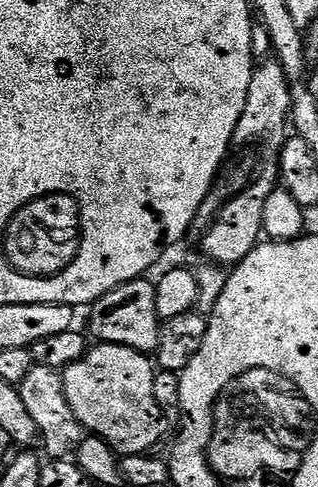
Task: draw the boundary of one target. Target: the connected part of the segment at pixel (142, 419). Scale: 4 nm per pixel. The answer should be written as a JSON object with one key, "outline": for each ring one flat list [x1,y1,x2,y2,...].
{"outline":[[102,343,88,348,80,361,62,370,65,395,73,415,81,419,88,434,100,437,123,457,154,450,169,425,153,393,156,372,148,354]]}

